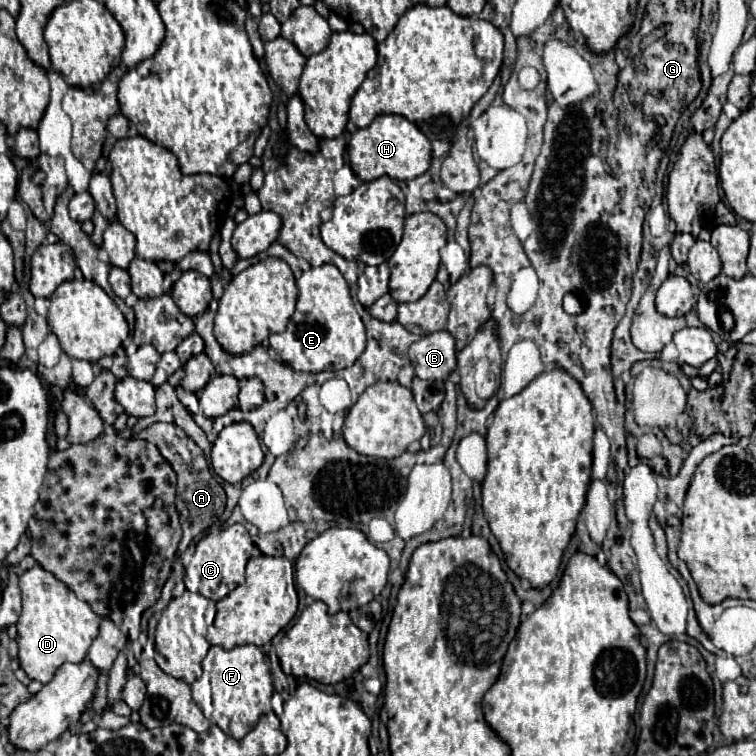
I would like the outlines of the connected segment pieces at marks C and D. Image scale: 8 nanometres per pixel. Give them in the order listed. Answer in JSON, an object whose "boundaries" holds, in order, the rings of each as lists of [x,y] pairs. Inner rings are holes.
{"boundaries":[[[[232,525],[218,535],[206,535],[196,543],[196,551],[185,567],[184,583],[188,591],[200,593],[212,601],[220,601],[230,591],[234,591],[244,581],[244,567],[250,557],[261,554],[258,547],[252,543],[250,533],[244,525]]],[[[40,565],[24,571],[18,579],[22,591],[22,613],[16,623],[20,645],[20,667],[30,679],[48,683],[62,663],[82,663],[92,641],[98,635],[100,617],[86,601],[80,601],[62,581]]]]}

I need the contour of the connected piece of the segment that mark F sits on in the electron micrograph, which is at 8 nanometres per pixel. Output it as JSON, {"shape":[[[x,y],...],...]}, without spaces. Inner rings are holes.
{"shape":[[[242,645],[234,649],[212,647],[202,661],[202,677],[192,683],[192,697],[202,709],[204,717],[218,725],[226,735],[242,739],[262,715],[270,713],[270,699],[274,693],[270,669],[264,653],[256,645]]]}

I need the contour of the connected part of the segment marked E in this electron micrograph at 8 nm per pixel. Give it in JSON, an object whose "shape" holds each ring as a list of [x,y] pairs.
{"shape":[[[320,265],[302,273],[296,281],[298,303],[288,329],[280,335],[270,335],[270,347],[296,371],[320,373],[340,371],[350,367],[366,349],[366,329],[354,309],[350,289],[336,265]]]}

